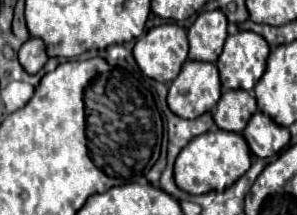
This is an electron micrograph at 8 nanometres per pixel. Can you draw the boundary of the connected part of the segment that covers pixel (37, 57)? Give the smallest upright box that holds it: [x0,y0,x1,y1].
[18,38,48,74]

